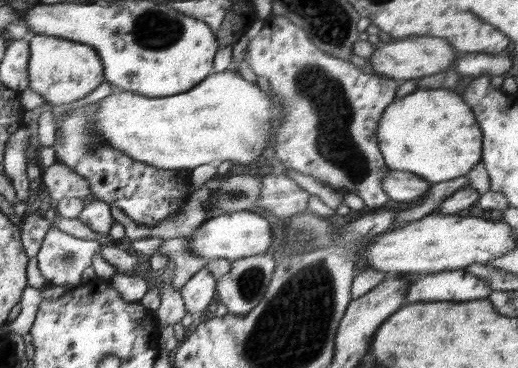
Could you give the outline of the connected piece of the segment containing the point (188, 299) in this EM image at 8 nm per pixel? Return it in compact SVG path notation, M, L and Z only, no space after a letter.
M209 268L200 269L180 290L185 313L195 315L208 311L208 306L214 301L217 281L211 275Z

